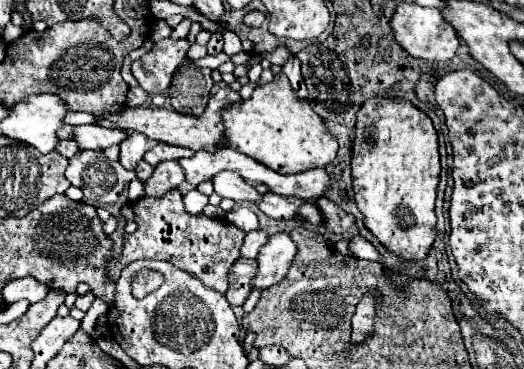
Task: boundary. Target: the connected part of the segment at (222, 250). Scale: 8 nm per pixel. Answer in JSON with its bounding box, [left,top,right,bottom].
[107,190,245,294]

